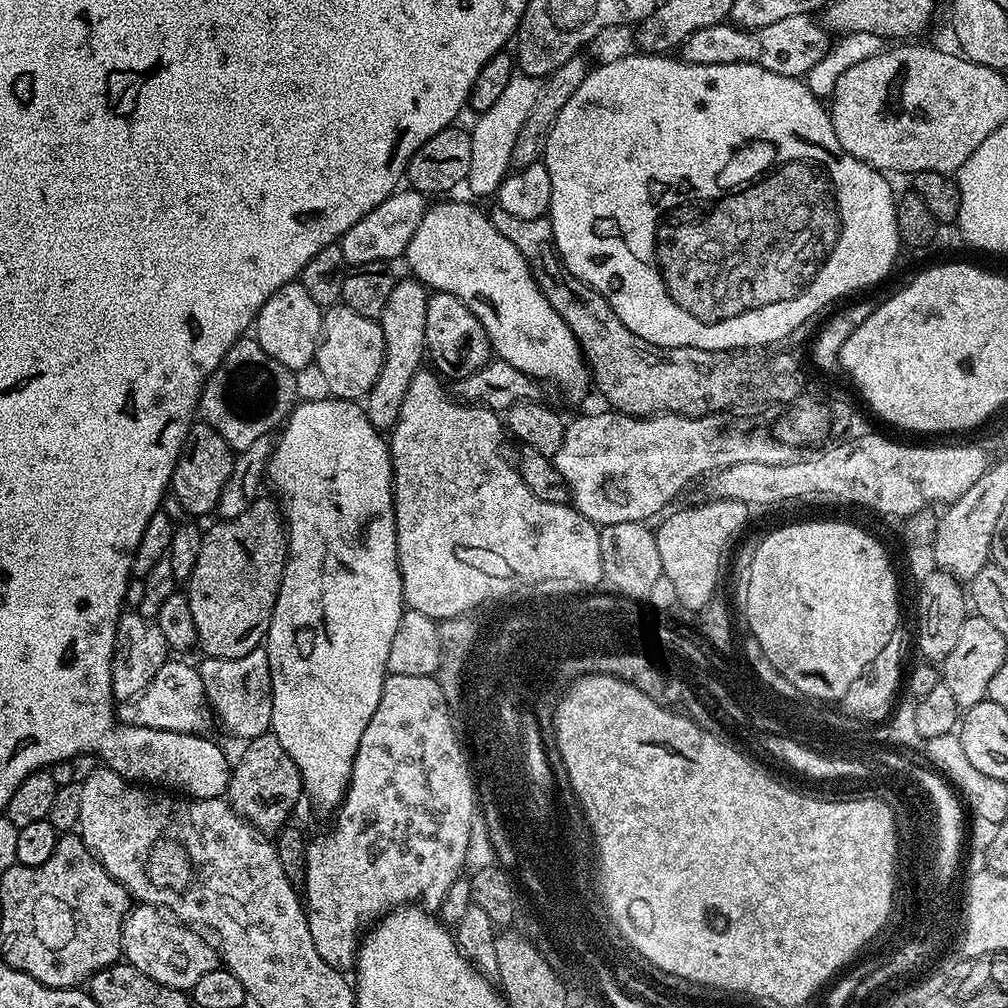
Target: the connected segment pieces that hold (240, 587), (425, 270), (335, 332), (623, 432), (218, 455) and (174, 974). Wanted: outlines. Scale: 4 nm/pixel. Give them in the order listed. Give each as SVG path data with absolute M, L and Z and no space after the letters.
M256 499L250 510L246 510L246 514L238 514L238 518L217 519L216 525L202 535L196 565L186 581L186 595L190 614L194 616L196 643L205 657L217 656L220 660L242 658L242 654L250 654L267 641L274 602L278 598L284 564L288 560L288 534L281 505L275 499L264 499Z
M448 200L445 204L434 205L433 208L431 205L425 211L422 222L418 222L418 230L414 230L414 238L410 238L410 246L405 250L403 259L405 261L408 260L408 268L412 271L409 273L415 279L419 280L421 284L427 286L432 292L449 292L450 294L454 294L476 315L478 322L482 322L482 326L490 338L493 353L499 359L510 362L510 366L518 366L518 370L522 370L527 376L531 376L537 382L543 382L545 380L546 383L553 384L556 388L561 388L572 400L582 399L587 394L588 388L590 392L588 361L584 359L584 352L580 349L580 344L574 338L570 326L566 326L566 322L562 322L562 314L558 314L558 310L554 310L554 306L550 306L546 294L542 294L538 282L532 277L532 271L526 262L526 258L522 258L518 246L514 246L514 242L510 242L507 238L502 238L502 234L498 234L498 230L493 226L491 219L485 213L483 216L474 205L463 204L460 200Z
M339 302L323 313L320 344L316 348L315 371L326 378L330 397L363 401L378 378L384 361L384 335L377 321L366 318Z
M615 410L603 411L593 416L580 416L573 424L571 421L565 427L562 446L558 446L554 457L558 473L568 484L571 503L597 526L651 521L651 516L659 517L669 507L667 504L679 492L686 491L699 476L707 477L722 468L744 462L744 456L728 456L728 452L724 452L728 444L644 444L644 432L640 432L636 416Z
M203 422L193 423L188 429L184 439L184 449L180 452L178 462L174 466L172 483L170 485L171 495L176 495L176 500L192 516L212 516L216 511L218 494L222 494L222 486L226 486L226 478L230 478L230 470L234 459L234 449L214 430L209 424Z
M137 903L135 906L129 907L122 922L120 950L127 963L142 970L142 974L154 978L154 982L162 982L162 986L170 986L171 988L191 990L194 982L198 982L198 978L202 978L202 974L210 974L210 970L214 970L218 966L217 949L214 947L213 941L203 931L177 920L168 909L158 908L155 904Z

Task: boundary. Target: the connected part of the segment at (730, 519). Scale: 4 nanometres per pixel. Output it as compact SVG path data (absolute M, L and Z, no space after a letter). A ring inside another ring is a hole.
M715 498L709 501L709 504L700 504L697 508L669 511L659 521L660 528L655 529L658 554L662 554L663 576L674 582L681 609L701 610L711 603L717 595L716 587L720 584L724 555L727 554L732 539L748 524L749 505Z

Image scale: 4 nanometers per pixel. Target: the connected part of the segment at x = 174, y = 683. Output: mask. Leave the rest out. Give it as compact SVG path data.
M170 658L154 674L154 682L146 686L146 690L134 700L123 701L118 708L118 719L121 724L137 724L154 730L167 732L187 732L204 734L214 724L214 713L208 707L208 699L202 686L202 678L197 665L187 664L187 659Z

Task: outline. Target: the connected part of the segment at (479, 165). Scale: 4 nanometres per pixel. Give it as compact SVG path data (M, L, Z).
M517 71L511 78L503 93L490 106L490 110L479 113L475 117L476 125L470 128L472 141L470 142L470 170L466 181L469 188L476 196L495 197L500 189L501 182L513 167L512 155L514 154L514 141L518 138L522 126L530 110L534 110L534 102L538 98L541 81L535 76L528 76L525 72Z

